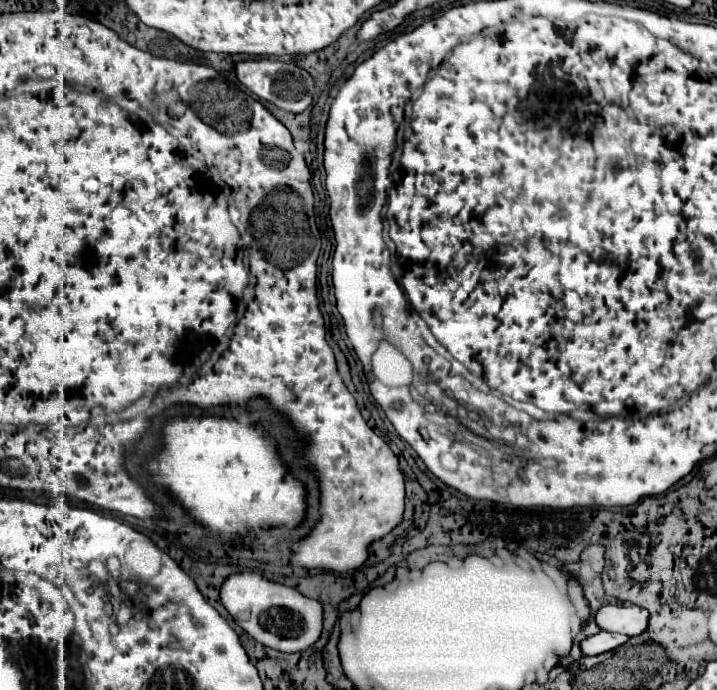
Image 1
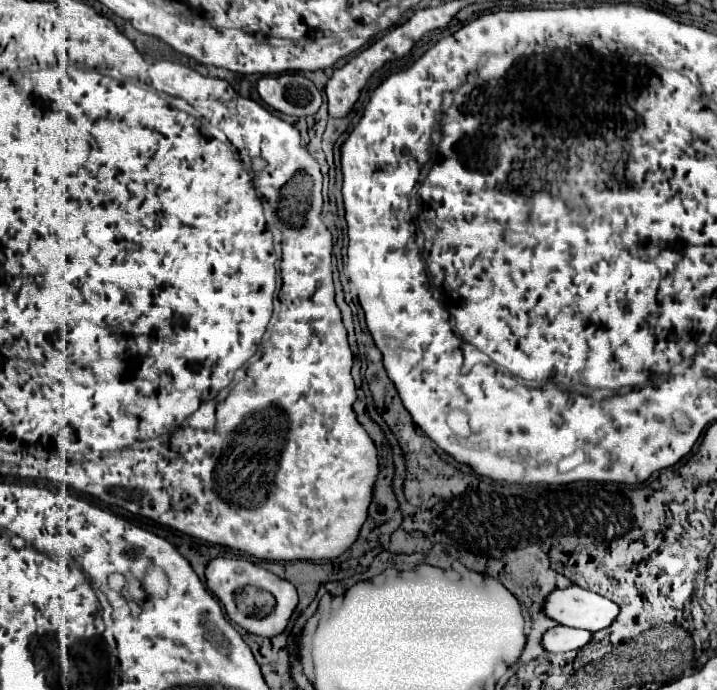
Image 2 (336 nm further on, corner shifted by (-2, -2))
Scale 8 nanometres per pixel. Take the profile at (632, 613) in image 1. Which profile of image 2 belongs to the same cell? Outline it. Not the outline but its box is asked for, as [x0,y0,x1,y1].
[545,585,619,631]

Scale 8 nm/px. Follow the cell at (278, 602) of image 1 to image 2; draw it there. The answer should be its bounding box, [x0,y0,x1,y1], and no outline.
[205,557,297,637]

